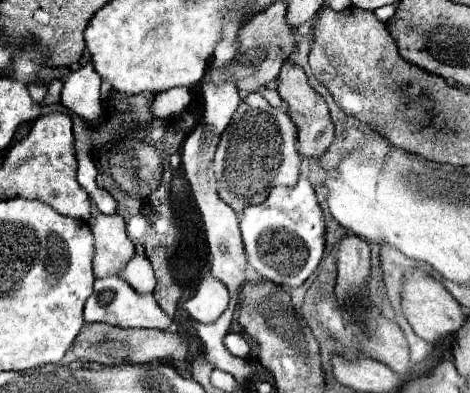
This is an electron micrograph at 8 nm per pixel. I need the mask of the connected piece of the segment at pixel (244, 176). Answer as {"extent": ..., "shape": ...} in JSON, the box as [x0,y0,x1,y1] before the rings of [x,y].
{"extent":[214,93,300,215],"shape":[[[250,93],[240,101],[214,155],[218,195],[240,215],[244,207],[262,203],[272,187],[296,185],[300,163],[296,127],[286,109],[274,109],[260,93]]]}

